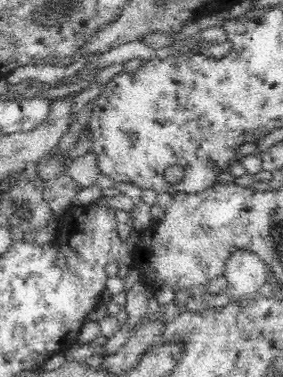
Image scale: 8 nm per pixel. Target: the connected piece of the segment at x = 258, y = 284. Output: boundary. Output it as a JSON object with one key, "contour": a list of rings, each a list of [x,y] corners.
{"contour":[[[247,249],[230,253],[224,271],[228,280],[227,293],[238,304],[250,304],[257,297],[256,294],[259,293],[260,288],[267,283],[267,265],[261,260],[261,257],[254,255]]]}

